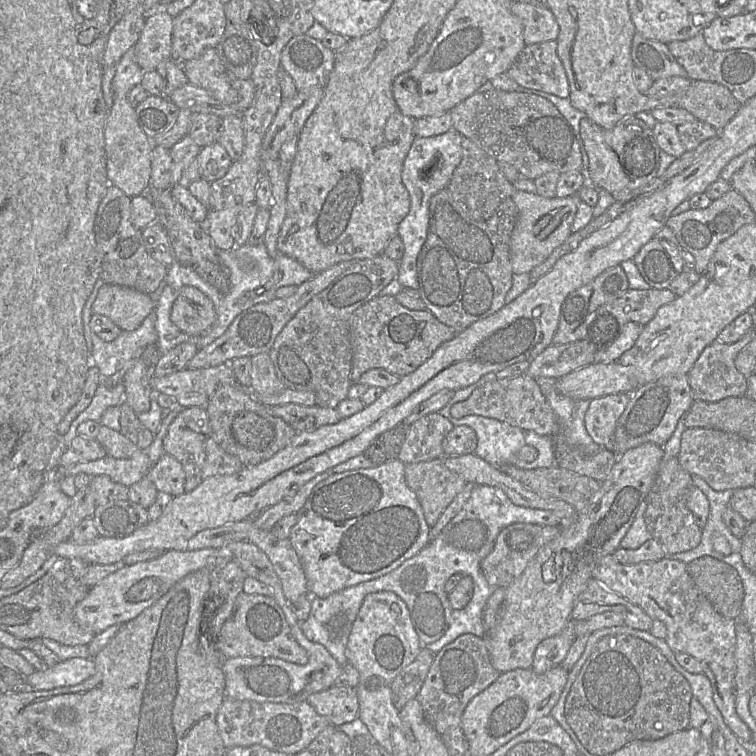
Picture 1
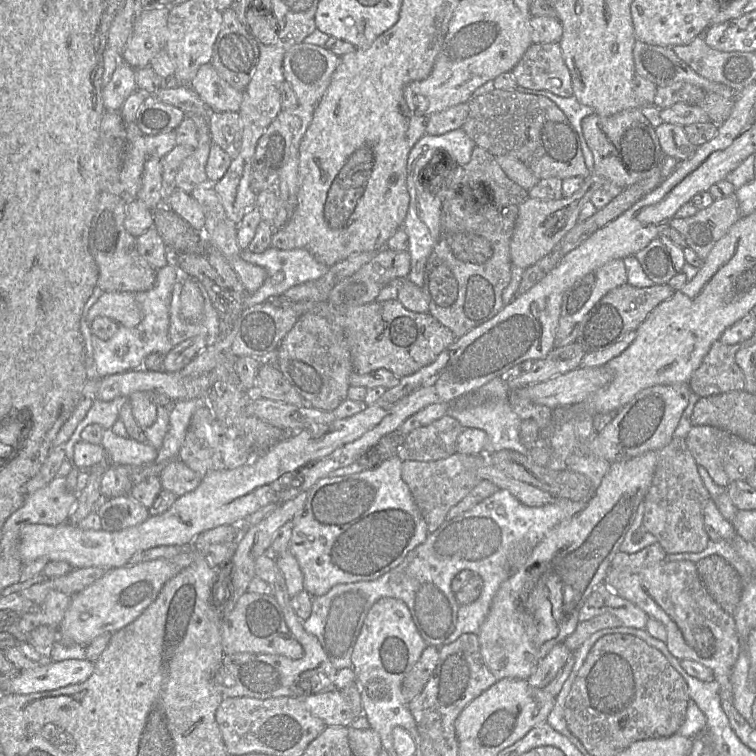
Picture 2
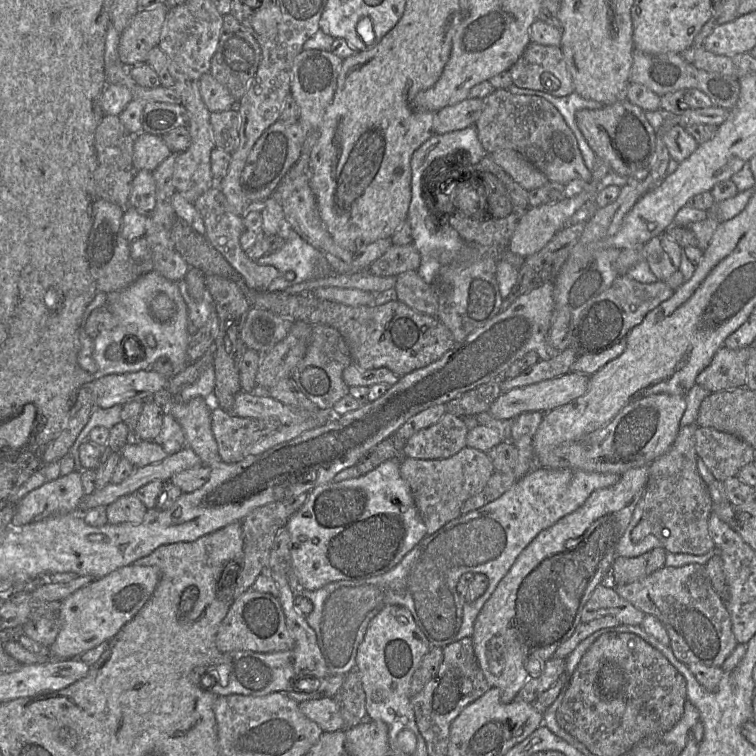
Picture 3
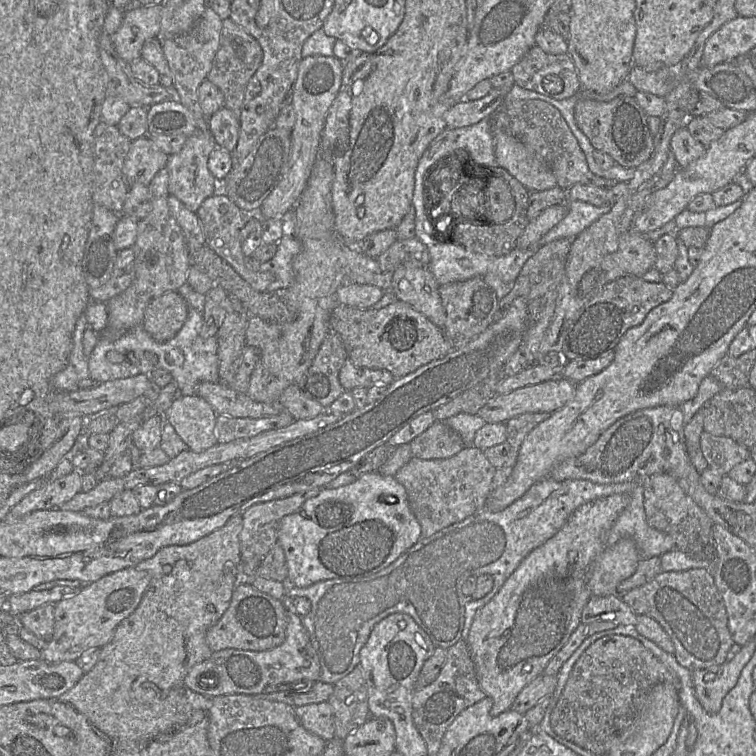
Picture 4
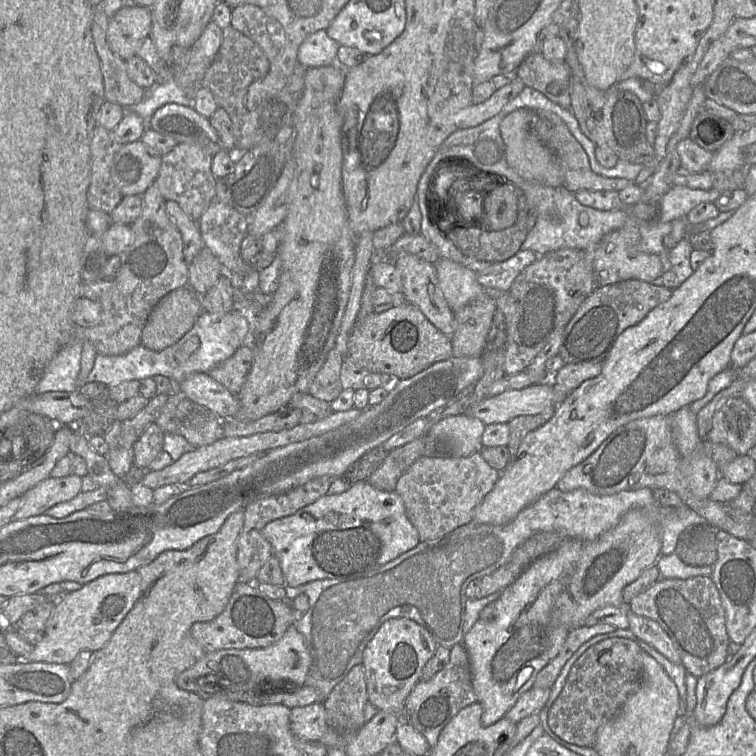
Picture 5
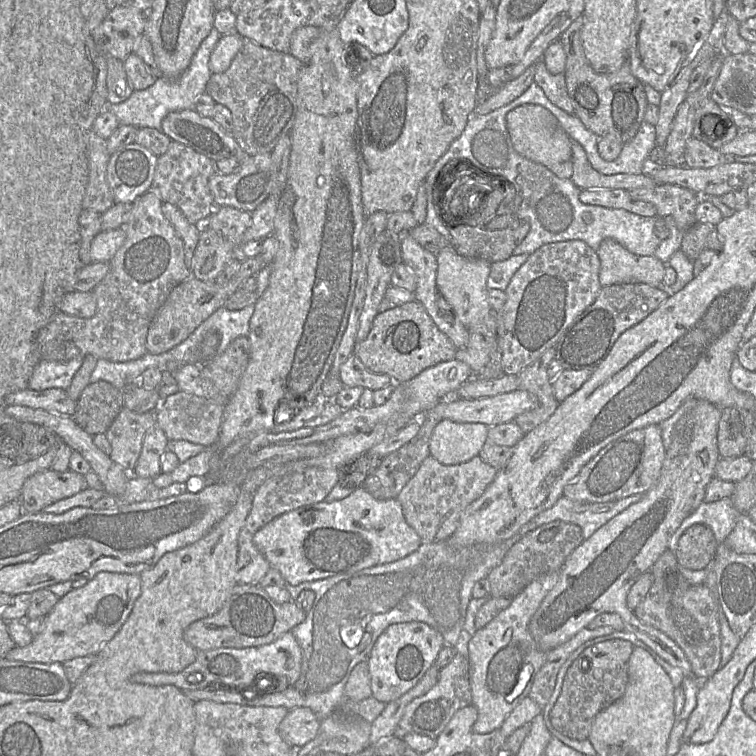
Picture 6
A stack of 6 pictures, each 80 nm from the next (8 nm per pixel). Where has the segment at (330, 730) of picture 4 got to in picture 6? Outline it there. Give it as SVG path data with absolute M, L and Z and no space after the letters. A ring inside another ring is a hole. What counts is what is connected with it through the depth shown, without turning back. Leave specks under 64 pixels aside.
M308 707L288 710L278 726L281 738L294 749L311 741L317 734L321 720Z

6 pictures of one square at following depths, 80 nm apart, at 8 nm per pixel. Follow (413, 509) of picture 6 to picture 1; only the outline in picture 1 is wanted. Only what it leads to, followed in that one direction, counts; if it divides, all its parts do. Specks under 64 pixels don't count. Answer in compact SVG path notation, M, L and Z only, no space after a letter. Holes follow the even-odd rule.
M443 459L406 464L405 480L417 496L424 518L431 528L467 485L460 476L446 467Z

